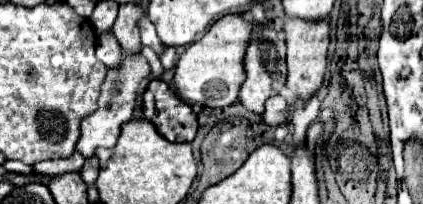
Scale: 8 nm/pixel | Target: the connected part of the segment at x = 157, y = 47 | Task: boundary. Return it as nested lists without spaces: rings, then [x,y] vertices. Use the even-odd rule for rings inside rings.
[[[144,16],[144,20],[140,20],[140,34],[142,34],[142,44],[144,46],[150,46],[156,54],[162,52],[162,42],[156,36],[156,28],[154,28],[154,24],[146,16]]]

